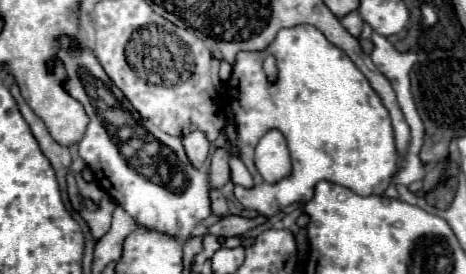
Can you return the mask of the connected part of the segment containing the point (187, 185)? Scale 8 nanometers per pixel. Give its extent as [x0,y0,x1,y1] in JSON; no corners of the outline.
[60,38,212,238]

